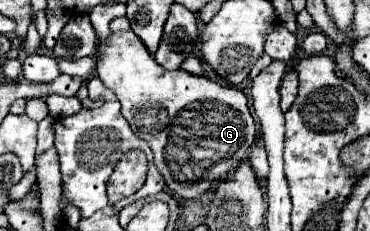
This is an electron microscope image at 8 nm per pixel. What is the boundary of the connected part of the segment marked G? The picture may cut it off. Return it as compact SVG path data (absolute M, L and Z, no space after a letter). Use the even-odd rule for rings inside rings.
M112 32L112 36L102 46L96 74L102 84L118 96L122 114L130 122L134 134L150 144L154 162L162 172L166 186L170 186L176 196L184 200L200 198L202 194L210 192L214 184L228 178L230 172L234 172L242 164L242 160L250 156L250 148L256 142L256 130L244 92L230 84L214 82L206 76L188 74L186 70L170 72L162 68L160 64L156 64L144 42L134 32Z

